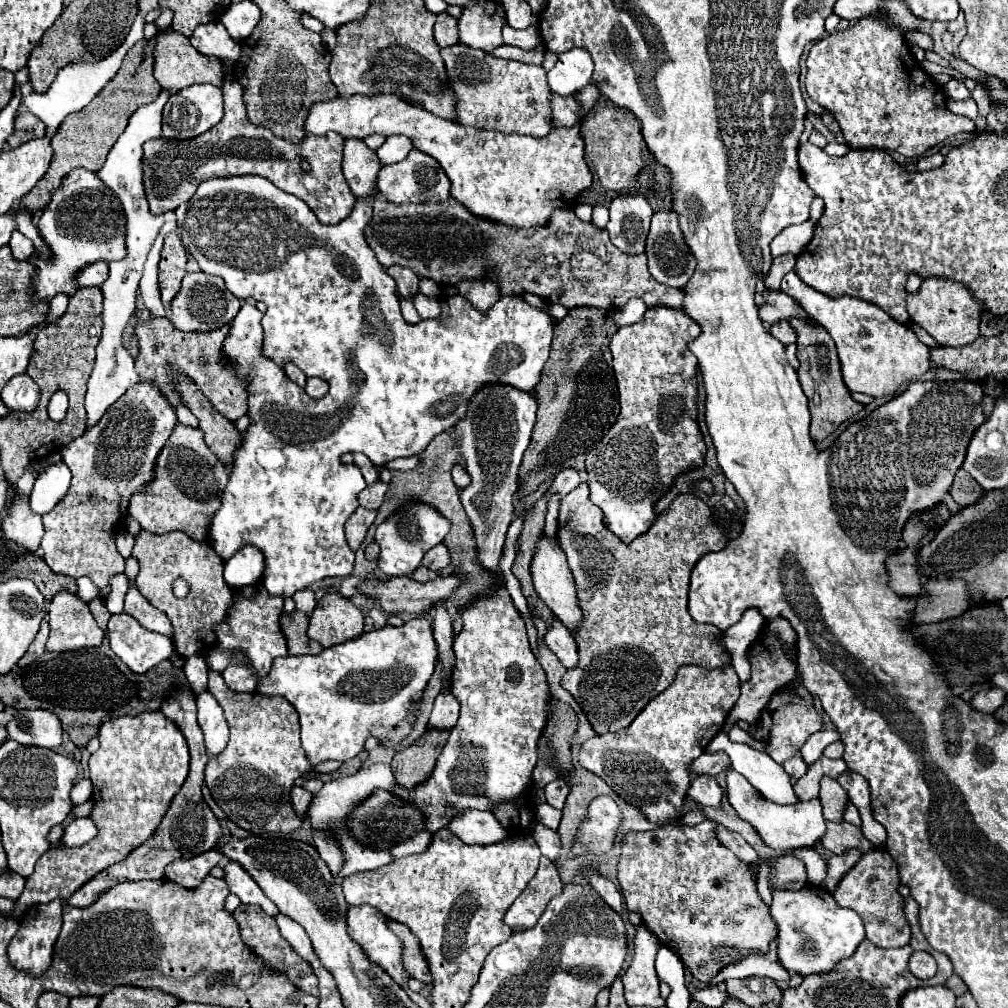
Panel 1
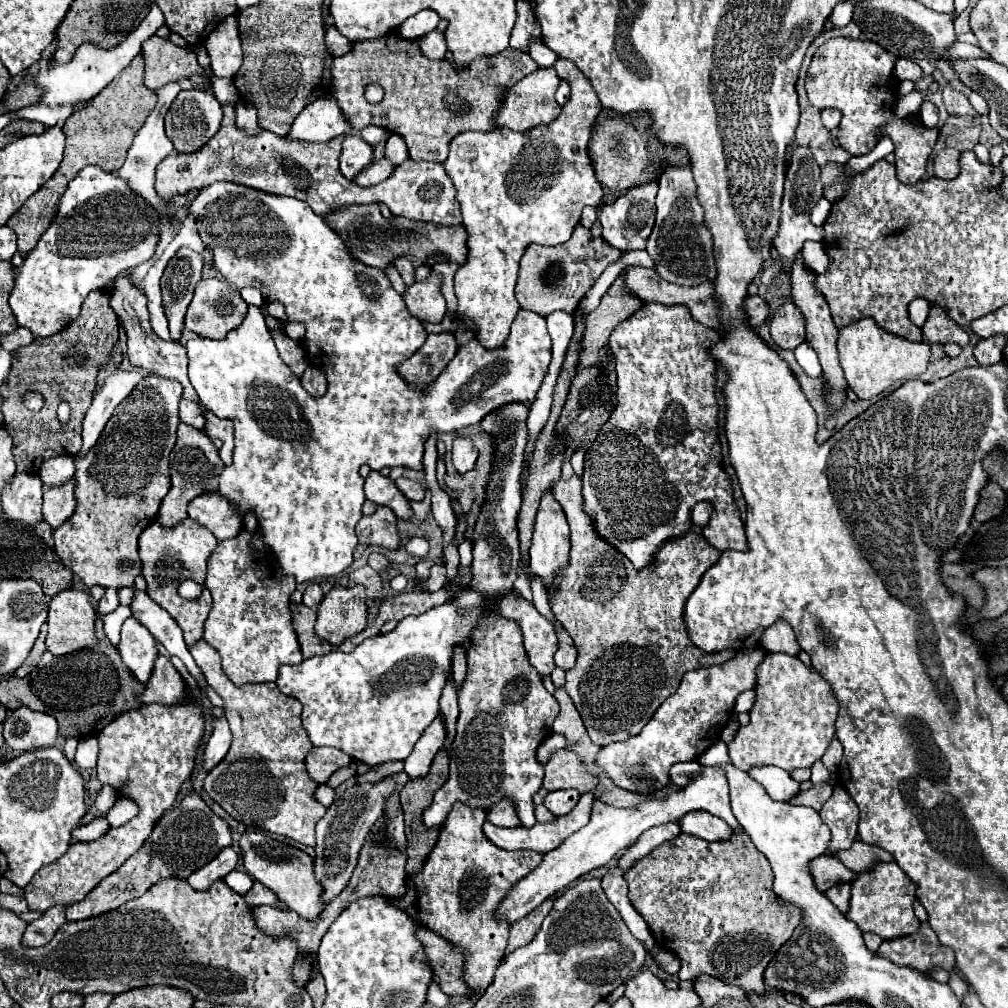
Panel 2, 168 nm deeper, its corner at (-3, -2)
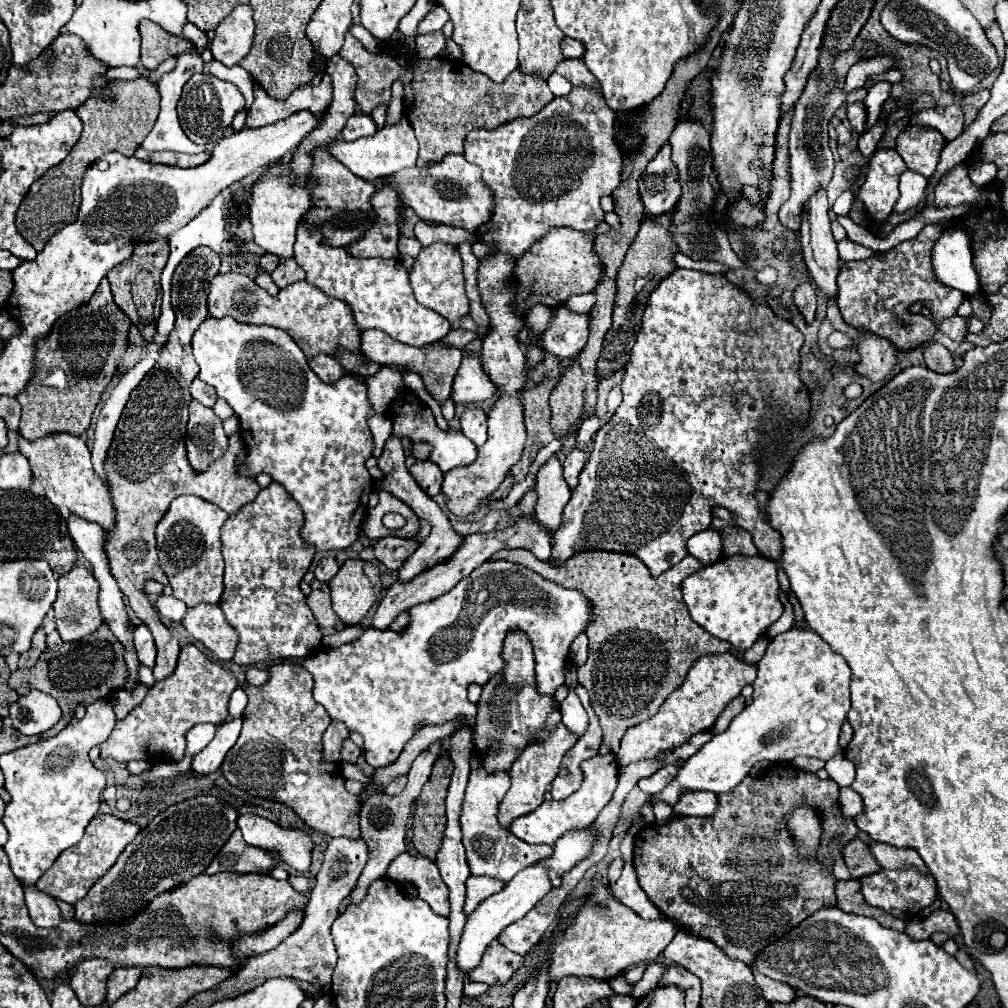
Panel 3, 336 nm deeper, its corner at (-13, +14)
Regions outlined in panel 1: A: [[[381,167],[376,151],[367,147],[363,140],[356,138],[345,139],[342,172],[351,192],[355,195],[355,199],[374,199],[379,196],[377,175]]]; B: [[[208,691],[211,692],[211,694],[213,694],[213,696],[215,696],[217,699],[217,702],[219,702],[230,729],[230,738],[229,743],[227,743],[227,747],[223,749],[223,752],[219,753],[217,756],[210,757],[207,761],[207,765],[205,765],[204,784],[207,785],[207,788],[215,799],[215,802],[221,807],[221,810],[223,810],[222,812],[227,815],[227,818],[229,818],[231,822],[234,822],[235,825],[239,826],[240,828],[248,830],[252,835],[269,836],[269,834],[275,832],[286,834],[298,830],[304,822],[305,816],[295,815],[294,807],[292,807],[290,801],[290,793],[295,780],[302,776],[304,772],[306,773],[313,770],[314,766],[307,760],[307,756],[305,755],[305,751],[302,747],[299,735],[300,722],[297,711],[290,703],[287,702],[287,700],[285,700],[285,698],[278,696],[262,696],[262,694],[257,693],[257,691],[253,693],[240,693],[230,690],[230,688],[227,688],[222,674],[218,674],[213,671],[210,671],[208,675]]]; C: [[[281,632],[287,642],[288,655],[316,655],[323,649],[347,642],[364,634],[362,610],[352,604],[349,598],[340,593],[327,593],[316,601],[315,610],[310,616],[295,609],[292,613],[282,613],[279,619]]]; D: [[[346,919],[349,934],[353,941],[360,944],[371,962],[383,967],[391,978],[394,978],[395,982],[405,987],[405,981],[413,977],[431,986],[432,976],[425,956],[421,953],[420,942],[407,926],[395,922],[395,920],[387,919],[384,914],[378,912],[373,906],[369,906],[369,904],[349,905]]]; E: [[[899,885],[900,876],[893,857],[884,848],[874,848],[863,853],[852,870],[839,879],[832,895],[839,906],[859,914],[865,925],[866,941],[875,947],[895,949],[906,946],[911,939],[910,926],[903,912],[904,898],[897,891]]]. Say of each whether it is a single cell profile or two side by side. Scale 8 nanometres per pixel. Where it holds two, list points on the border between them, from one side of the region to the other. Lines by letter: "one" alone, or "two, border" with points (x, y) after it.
A: one
B: one
C: two, border (310, 616), (308, 618), (306, 635), (310, 639), (314, 639), (323, 648)
D: two, border (387, 919), (385, 922), (386, 927), (401, 943), (401, 962), (403, 969), (409, 977)
E: one

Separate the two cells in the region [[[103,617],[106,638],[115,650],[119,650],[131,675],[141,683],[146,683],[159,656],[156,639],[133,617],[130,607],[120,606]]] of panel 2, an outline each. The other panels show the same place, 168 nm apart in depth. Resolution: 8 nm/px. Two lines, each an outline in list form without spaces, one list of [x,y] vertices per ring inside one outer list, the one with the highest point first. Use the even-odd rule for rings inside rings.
[[[118,607],[116,610],[103,616],[103,630],[108,641],[115,650],[119,650],[121,627],[126,619],[133,617],[130,607]]]
[[[136,618],[126,619],[121,627],[119,654],[131,675],[146,683],[159,656],[156,639]]]

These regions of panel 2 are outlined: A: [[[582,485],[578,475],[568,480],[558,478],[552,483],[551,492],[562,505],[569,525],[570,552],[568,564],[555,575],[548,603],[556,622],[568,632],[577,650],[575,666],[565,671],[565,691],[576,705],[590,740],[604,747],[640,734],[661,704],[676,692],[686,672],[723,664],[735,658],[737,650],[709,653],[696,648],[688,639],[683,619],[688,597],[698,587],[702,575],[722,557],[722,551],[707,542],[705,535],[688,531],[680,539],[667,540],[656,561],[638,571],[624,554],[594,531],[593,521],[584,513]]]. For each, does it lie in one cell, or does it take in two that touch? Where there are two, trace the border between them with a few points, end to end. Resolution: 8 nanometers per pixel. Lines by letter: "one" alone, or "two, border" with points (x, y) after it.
A: one

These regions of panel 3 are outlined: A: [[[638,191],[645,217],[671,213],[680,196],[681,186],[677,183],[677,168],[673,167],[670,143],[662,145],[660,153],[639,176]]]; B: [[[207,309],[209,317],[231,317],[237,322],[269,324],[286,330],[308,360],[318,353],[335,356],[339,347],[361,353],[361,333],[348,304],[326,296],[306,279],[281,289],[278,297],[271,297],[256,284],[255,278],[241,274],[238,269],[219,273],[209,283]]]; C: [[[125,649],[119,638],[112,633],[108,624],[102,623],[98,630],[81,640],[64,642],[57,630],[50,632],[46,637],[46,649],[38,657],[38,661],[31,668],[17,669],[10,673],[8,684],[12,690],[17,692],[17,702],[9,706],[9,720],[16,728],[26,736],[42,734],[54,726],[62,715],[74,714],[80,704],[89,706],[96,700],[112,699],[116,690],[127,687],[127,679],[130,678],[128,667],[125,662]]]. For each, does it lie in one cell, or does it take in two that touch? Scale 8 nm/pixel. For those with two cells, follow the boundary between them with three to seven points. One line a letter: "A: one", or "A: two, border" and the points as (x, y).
A: one
B: one
C: two, border (19, 696), (28, 693), (32, 689), (43, 691), (53, 697), (63, 713)

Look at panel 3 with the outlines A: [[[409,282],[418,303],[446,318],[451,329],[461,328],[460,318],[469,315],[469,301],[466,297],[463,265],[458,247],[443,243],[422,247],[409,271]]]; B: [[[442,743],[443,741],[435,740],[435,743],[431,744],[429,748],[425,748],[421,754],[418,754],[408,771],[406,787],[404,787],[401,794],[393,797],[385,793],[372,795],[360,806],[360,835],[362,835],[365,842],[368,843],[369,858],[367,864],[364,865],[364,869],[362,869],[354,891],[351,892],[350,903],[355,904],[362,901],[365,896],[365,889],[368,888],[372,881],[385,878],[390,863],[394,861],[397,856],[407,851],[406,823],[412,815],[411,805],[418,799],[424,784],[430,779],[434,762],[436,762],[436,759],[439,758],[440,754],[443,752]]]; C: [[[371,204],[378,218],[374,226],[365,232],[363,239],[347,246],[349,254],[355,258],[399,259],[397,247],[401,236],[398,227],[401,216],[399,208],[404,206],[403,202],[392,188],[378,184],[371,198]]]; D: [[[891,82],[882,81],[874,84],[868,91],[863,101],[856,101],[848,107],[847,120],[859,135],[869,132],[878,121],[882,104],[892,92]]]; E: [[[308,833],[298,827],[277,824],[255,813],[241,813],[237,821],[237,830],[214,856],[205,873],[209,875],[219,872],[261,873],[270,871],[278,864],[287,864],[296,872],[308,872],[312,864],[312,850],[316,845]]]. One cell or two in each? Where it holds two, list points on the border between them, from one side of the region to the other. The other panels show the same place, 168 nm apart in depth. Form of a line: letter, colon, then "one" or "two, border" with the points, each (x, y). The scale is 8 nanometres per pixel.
A: one
B: one
C: one
D: two, border (863, 101), (866, 113), (866, 131)
E: two, border (237, 829), (248, 843), (262, 850), (269, 851), (277, 859), (278, 863)

